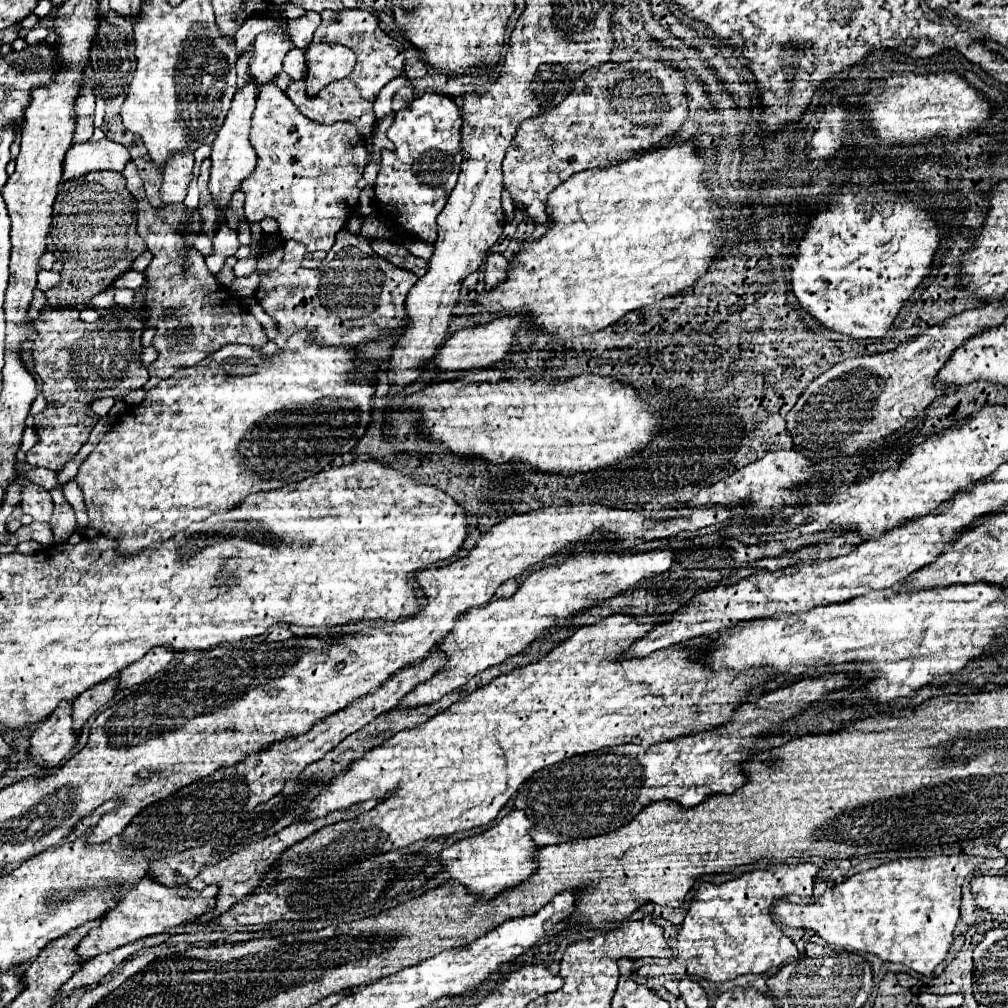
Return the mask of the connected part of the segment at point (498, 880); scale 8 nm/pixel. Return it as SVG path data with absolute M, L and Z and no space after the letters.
M513 810L497 826L443 848L439 854L439 862L455 882L469 890L469 894L481 896L483 900L491 900L501 890L521 884L535 872L537 866L533 862L533 854L537 850L537 844L529 836L531 826L533 824L525 816L525 812Z

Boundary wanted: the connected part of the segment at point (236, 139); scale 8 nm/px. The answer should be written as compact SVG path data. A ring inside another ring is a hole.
M249 76L247 82L243 84L243 88L233 96L229 114L221 126L221 130L217 132L217 138L213 142L213 150L211 150L211 178L209 178L209 190L213 194L213 198L217 200L217 204L221 206L221 210L229 204L231 194L239 188L239 182L245 180L257 162L257 154L253 150L253 144L249 140L249 132L251 132L251 116L255 110L255 102L257 102L257 94L259 94L259 84Z

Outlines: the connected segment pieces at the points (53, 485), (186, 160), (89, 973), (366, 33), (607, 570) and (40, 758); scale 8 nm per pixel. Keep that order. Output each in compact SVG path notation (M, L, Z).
M27 468L25 476L31 482L37 482L39 486L43 486L51 496L55 504L63 504L63 486L57 482L57 472L49 470L49 468Z
M193 152L175 154L163 166L163 184L161 184L161 202L163 204L177 204L183 202L187 196L187 186L191 180L193 170Z
M165 932L165 934L157 934L157 936L149 936L149 938L143 938L143 940L137 940L133 944L125 944L113 952L107 952L107 954L99 954L91 960L85 960L81 962L81 970L77 970L69 982L65 982L65 986L57 992L57 998L55 1002L63 1000L65 996L69 996L73 990L77 988L83 988L83 986L89 986L89 984L95 984L99 980L103 980L111 970L117 968L117 964L121 964L123 960L127 960L129 956L135 956L137 952L141 950L147 950L147 948L153 948L153 946L159 946L163 944L165 940L169 940L173 934L171 932Z
M359 8L341 10L341 12L323 10L321 24L313 36L315 36L313 42L341 42L343 46L351 48L357 54L355 70L343 80L327 84L317 96L307 94L307 80L305 78L291 80L285 94L297 106L297 110L301 114L305 114L307 118L317 120L321 124L333 124L337 120L345 120L345 122L351 122L363 138L369 138L373 132L373 124L377 120L373 114L373 102L375 102L379 90L387 82L391 82L393 78L403 74L403 62L405 62L403 44L399 40L387 36L377 26L377 18L371 12L359 10Z
M659 550L659 552L643 552L643 554L615 554L615 552L581 552L581 554L573 554L567 556L563 560L559 560L553 566L545 566L537 572L533 572L529 578L525 578L519 586L519 590L509 596L509 598L495 598L493 602L481 606L481 608L473 608L469 610L469 614L463 614L455 628L441 640L439 650L443 650L449 658L449 662L427 682L415 686L415 690L411 690L399 706L403 708L415 708L415 706L423 706L423 704L433 704L437 700L441 700L445 694L449 694L455 688L461 688L463 684L467 684L477 672L501 664L507 658L521 654L531 642L539 640L545 630L549 626L553 626L555 622L559 622L561 618L567 618L571 614L583 612L611 596L615 596L617 592L623 592L631 586L635 586L639 580L653 576L653 574L661 574L665 572L673 562L673 552L671 550Z
M61 702L57 710L39 724L31 736L29 756L45 768L57 766L77 744L79 732L73 730L73 702Z

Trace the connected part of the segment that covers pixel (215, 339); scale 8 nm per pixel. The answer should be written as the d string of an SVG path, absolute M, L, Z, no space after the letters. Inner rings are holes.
M131 162L121 172L127 180L127 190L137 200L137 232L147 244L147 250L153 252L153 260L145 270L147 290L145 290L145 328L153 328L153 348L159 352L157 360L147 366L149 380L145 388L157 386L161 380L173 376L179 368L195 366L215 350L223 348L225 344L249 344L253 348L261 348L267 344L265 328L245 310L233 304L227 306L221 302L231 302L233 296L227 294L229 290L219 290L217 278L207 270L205 258L189 248L185 248L185 240L179 232L179 222L185 218L185 206L161 206L153 208L145 196L143 182L137 174L137 166ZM189 254L189 270L185 268L185 260ZM175 312L175 314L169 314ZM165 314L165 316L161 316Z

